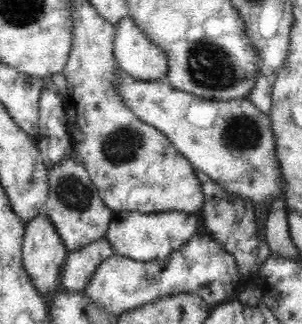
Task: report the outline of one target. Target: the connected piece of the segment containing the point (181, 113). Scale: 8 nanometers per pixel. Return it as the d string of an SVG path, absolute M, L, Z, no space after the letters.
M119 73L116 82L116 91L124 103L145 124L154 126L160 130L173 146L184 156L197 170L210 176L217 184L237 197L249 198L253 202L266 202L282 198L284 180L278 165L274 134L272 133L272 120L261 110L257 110L247 97L233 100L209 100L199 98L194 94L177 90L168 82L168 79L160 78L156 81L138 81L130 74Z

